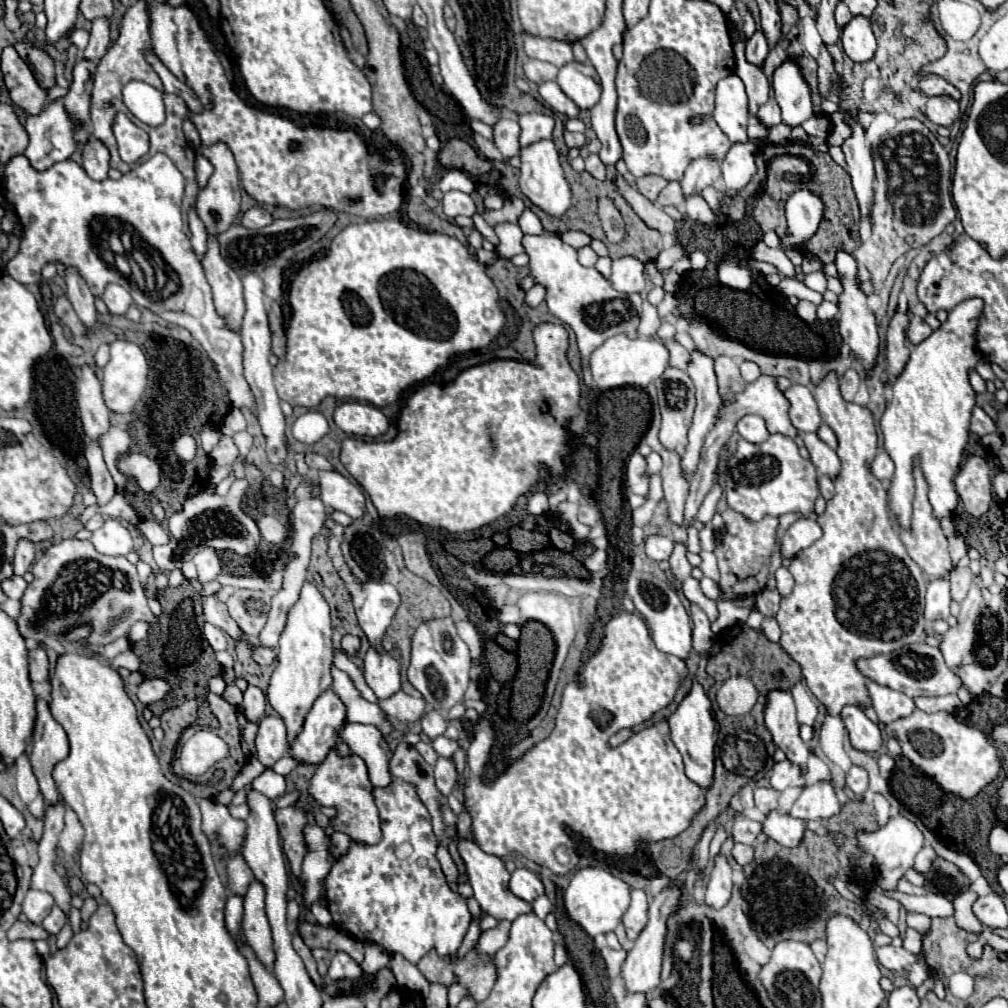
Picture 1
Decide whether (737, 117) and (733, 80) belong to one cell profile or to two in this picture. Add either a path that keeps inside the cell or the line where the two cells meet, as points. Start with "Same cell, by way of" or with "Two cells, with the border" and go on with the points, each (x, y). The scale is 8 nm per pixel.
Same cell, by way of (735, 103)

